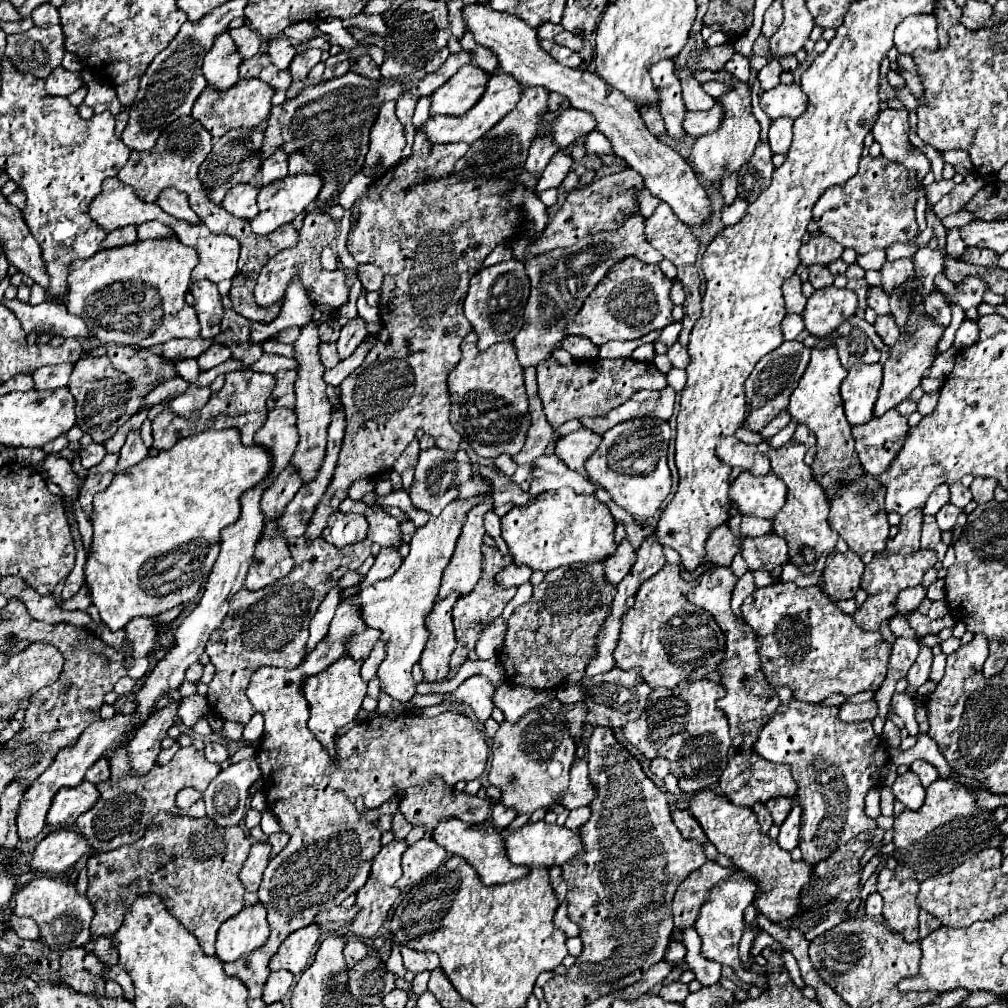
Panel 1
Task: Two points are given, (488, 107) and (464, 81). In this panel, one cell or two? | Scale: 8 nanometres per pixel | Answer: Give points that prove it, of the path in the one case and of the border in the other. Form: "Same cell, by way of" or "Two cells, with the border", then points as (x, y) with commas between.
Two cells, with the border (441, 115), (457, 118), (469, 113), (470, 109), (473, 109), (474, 105), (478, 104), (478, 101), (481, 100), (482, 95), (485, 93), (491, 74)

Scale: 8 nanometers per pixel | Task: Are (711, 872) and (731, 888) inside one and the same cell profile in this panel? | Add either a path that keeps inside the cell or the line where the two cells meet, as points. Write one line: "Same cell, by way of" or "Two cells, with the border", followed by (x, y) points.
Two cells, with the border (694, 926), (703, 902), (707, 894), (710, 893), (710, 889), (716, 883), (726, 880), (731, 875), (731, 868)

